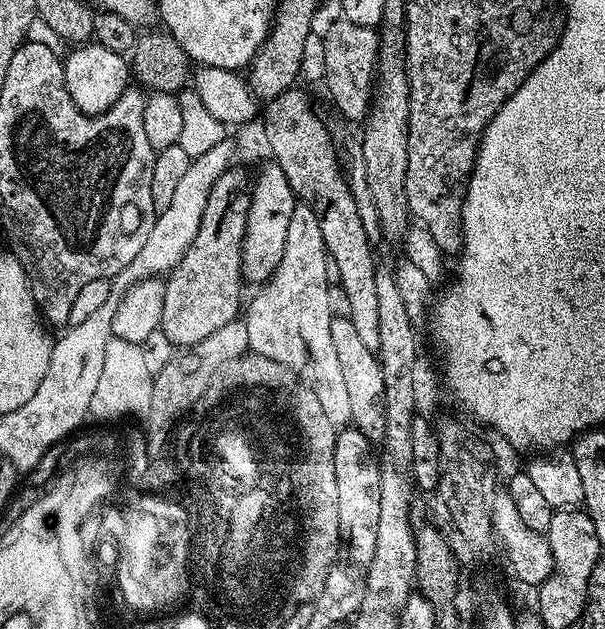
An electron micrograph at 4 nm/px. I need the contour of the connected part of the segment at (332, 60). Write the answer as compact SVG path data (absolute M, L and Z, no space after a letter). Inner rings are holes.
M338 19L322 33L324 39L324 86L334 96L334 105L350 121L365 122L370 112L372 86L376 81L378 68L378 38L374 29L357 25L345 19Z

